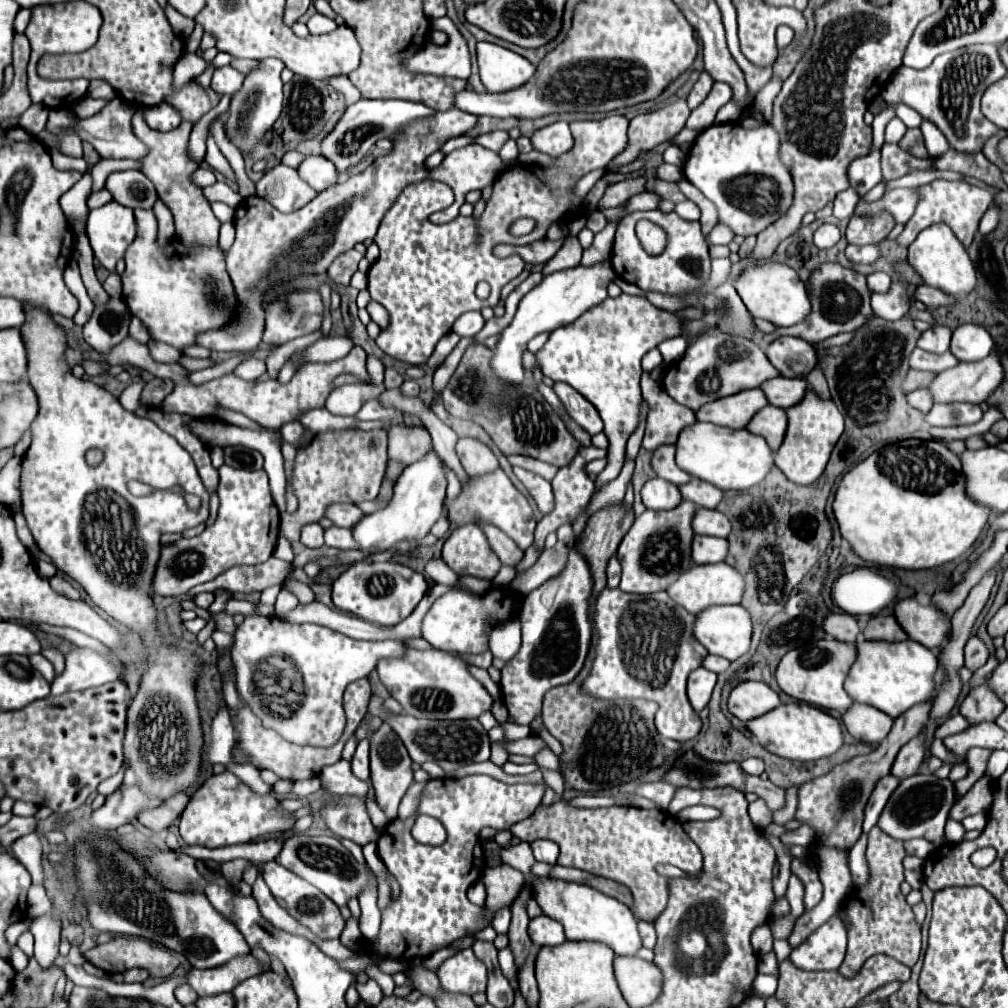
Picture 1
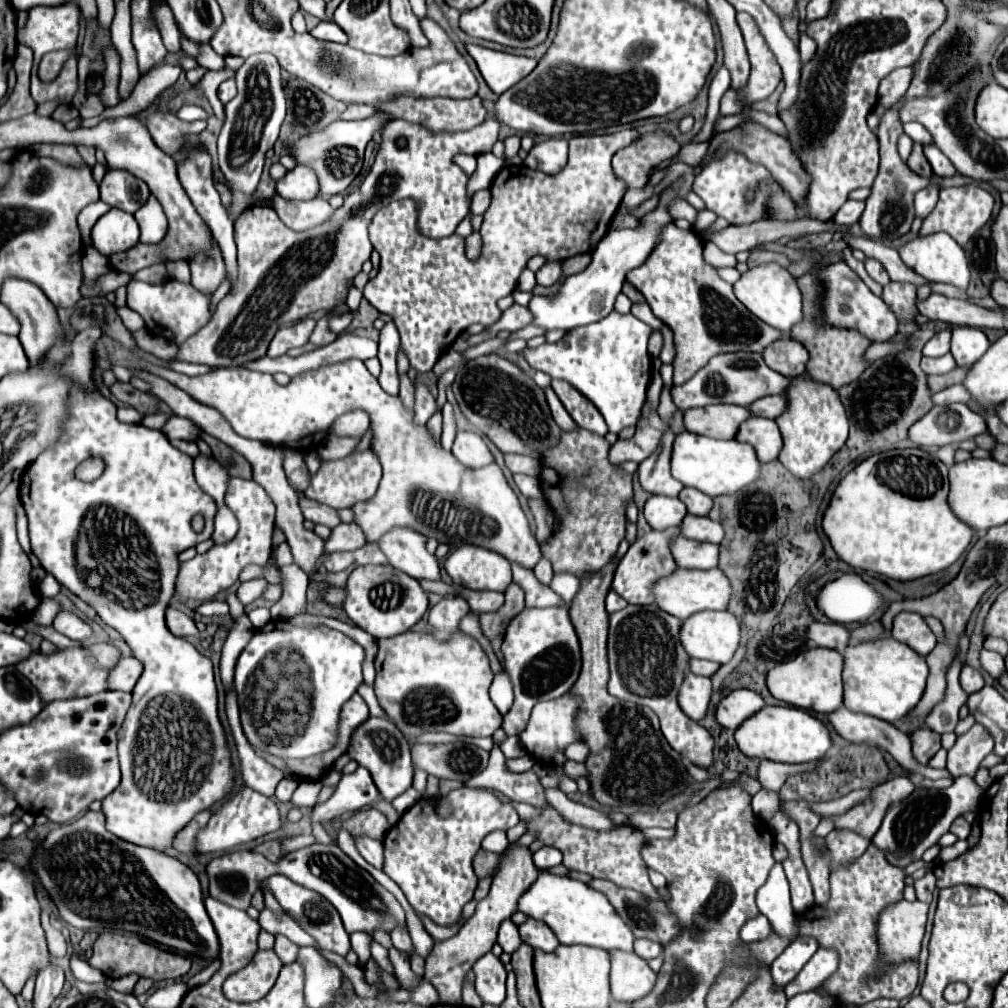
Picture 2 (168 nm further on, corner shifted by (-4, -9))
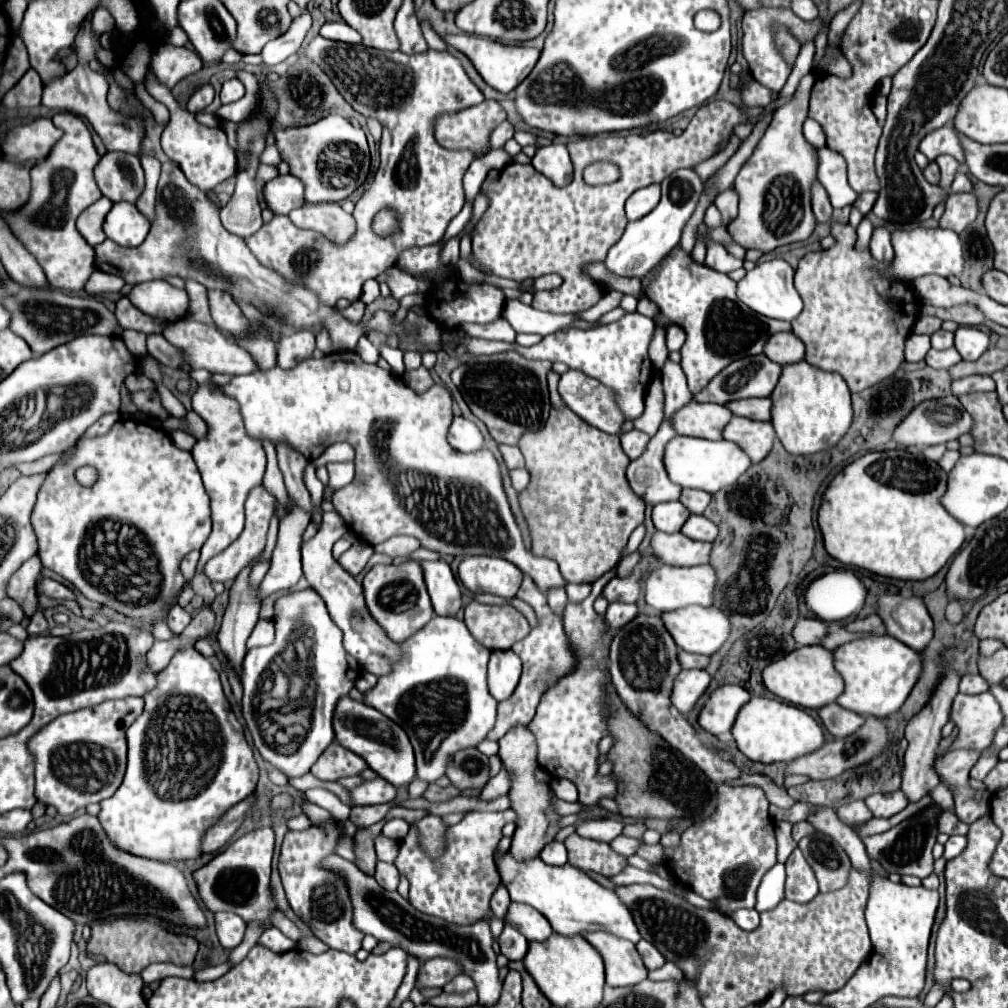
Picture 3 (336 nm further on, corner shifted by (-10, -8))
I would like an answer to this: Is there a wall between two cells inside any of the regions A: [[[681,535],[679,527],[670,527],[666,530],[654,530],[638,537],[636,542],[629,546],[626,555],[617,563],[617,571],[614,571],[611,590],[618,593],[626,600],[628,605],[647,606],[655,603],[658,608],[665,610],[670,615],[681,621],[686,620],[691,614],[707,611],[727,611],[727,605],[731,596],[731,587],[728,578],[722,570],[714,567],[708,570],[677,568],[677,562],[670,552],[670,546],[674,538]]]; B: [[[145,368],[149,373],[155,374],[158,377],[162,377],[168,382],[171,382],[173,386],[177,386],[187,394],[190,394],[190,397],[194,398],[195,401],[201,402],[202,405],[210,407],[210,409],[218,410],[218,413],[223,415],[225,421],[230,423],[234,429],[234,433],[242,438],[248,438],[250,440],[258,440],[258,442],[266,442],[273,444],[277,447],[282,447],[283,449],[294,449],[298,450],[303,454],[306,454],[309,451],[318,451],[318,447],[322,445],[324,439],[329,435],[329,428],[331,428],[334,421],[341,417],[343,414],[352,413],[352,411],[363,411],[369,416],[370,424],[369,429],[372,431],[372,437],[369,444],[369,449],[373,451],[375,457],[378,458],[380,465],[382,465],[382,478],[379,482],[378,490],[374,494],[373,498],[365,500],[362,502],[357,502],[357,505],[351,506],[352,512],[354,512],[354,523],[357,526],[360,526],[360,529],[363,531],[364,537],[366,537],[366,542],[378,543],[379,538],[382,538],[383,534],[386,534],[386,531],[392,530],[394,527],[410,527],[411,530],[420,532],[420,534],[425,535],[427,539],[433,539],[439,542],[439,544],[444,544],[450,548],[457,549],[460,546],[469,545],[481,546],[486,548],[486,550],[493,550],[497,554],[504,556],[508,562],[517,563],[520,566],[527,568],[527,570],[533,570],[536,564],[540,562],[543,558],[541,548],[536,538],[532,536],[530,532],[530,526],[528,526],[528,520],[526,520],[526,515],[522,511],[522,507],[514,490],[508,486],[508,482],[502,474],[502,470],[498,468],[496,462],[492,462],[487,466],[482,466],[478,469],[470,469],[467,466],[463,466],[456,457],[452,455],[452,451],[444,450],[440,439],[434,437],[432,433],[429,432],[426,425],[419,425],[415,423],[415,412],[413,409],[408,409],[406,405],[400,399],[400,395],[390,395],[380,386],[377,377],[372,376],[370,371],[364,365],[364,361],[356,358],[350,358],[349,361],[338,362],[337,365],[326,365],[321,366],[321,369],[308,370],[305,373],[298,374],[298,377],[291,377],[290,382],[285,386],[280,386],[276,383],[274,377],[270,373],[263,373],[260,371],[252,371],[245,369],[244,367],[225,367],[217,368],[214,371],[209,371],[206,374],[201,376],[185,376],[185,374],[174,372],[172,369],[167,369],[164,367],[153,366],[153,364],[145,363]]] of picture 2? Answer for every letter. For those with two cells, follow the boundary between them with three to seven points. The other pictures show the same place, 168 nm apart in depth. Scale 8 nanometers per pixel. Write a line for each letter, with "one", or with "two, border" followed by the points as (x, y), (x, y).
A: two, border (677, 568), (667, 576), (661, 577), (652, 586), (654, 602)
B: one

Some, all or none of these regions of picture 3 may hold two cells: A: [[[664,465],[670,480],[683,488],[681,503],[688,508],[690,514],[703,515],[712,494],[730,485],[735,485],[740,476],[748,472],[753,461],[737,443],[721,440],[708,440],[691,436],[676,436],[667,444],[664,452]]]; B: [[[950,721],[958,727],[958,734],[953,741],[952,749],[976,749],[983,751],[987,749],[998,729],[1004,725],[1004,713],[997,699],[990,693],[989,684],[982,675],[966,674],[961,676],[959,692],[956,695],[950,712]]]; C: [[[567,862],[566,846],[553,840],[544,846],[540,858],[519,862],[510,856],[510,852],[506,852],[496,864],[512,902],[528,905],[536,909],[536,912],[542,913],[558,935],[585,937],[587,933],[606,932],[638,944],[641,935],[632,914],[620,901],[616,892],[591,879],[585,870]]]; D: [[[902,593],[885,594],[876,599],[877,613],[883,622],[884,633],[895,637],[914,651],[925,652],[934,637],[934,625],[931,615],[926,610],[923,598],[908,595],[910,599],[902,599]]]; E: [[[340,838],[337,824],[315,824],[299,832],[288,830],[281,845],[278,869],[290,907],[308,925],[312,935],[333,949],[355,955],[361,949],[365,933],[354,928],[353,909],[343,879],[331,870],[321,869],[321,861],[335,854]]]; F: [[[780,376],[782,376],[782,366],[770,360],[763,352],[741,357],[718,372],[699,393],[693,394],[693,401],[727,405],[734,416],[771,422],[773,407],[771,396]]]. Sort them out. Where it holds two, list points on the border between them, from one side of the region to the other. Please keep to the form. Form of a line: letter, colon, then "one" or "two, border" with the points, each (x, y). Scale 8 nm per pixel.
A: two, border (683, 488), (699, 488), (711, 494)
B: two, border (989, 690), (975, 694), (959, 692)
C: two, border (539, 858), (548, 864), (554, 865), (561, 865), (566, 861)
D: one
E: one
F: two, border (770, 398), (749, 397), (732, 400), (726, 404)

